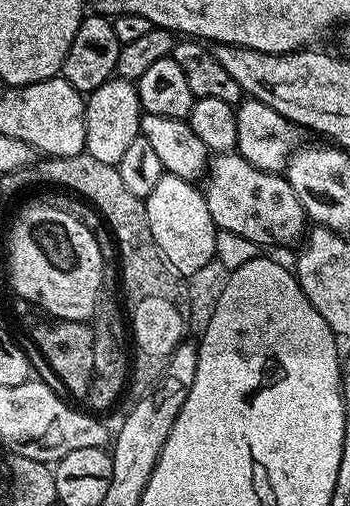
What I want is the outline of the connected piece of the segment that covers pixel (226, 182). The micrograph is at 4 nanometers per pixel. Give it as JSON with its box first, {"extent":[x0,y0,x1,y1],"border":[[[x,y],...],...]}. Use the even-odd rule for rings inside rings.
{"extent":[201,154,309,246],"border":[[[219,154],[210,161],[209,175],[201,188],[205,202],[209,206],[209,214],[213,214],[213,222],[218,231],[229,231],[241,238],[264,246],[272,240],[275,244],[298,245],[304,239],[309,228],[306,210],[297,202],[297,194],[293,194],[293,186],[289,186],[286,175],[278,172],[266,172],[249,162],[245,162],[238,154]]]}

